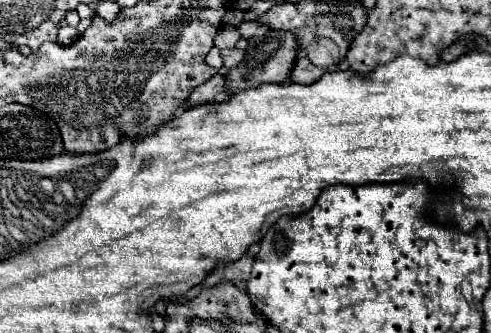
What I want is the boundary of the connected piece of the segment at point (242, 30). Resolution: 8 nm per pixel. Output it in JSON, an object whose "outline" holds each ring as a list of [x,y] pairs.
{"outline":[[[241,22],[237,26],[237,32],[241,34],[241,38],[245,40],[251,40],[251,38],[259,38],[267,32],[267,26],[265,24],[259,24],[259,22]]]}

